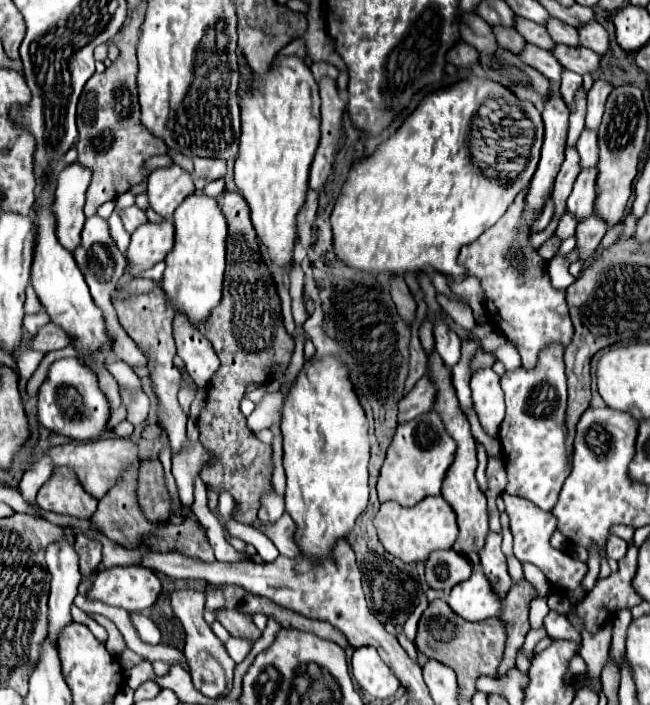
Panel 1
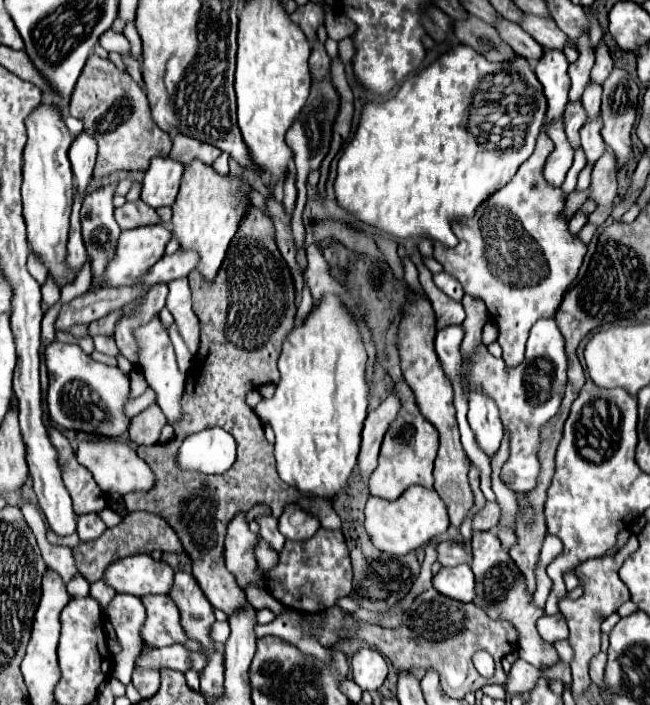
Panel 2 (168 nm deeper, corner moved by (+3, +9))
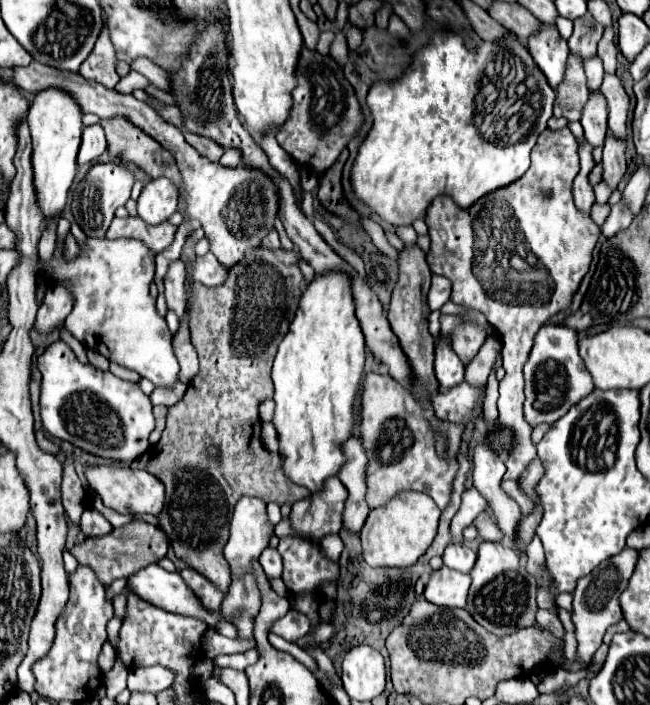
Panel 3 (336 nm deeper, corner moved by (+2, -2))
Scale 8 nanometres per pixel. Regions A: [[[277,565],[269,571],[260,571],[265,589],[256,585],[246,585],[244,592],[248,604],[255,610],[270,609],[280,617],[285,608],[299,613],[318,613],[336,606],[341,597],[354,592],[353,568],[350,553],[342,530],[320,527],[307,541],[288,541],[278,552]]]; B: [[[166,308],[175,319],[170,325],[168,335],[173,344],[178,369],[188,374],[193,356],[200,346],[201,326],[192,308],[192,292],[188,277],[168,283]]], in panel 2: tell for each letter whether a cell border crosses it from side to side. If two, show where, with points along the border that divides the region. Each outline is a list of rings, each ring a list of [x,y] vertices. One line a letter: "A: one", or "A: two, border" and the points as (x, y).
A: two, border (264, 589), (270, 592), (285, 607)
B: two, border (174, 323), (178, 334), (192, 356)

